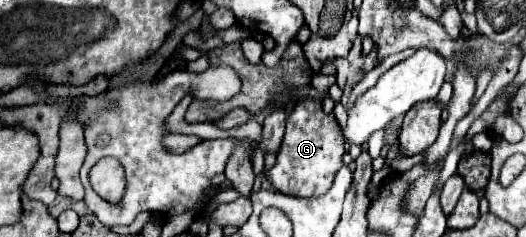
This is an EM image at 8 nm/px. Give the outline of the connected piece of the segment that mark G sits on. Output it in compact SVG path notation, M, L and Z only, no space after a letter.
M300 100L286 120L286 134L276 156L276 164L268 170L272 186L290 196L312 198L324 196L332 188L332 180L342 166L344 138L334 114L324 114L322 104L314 100Z

